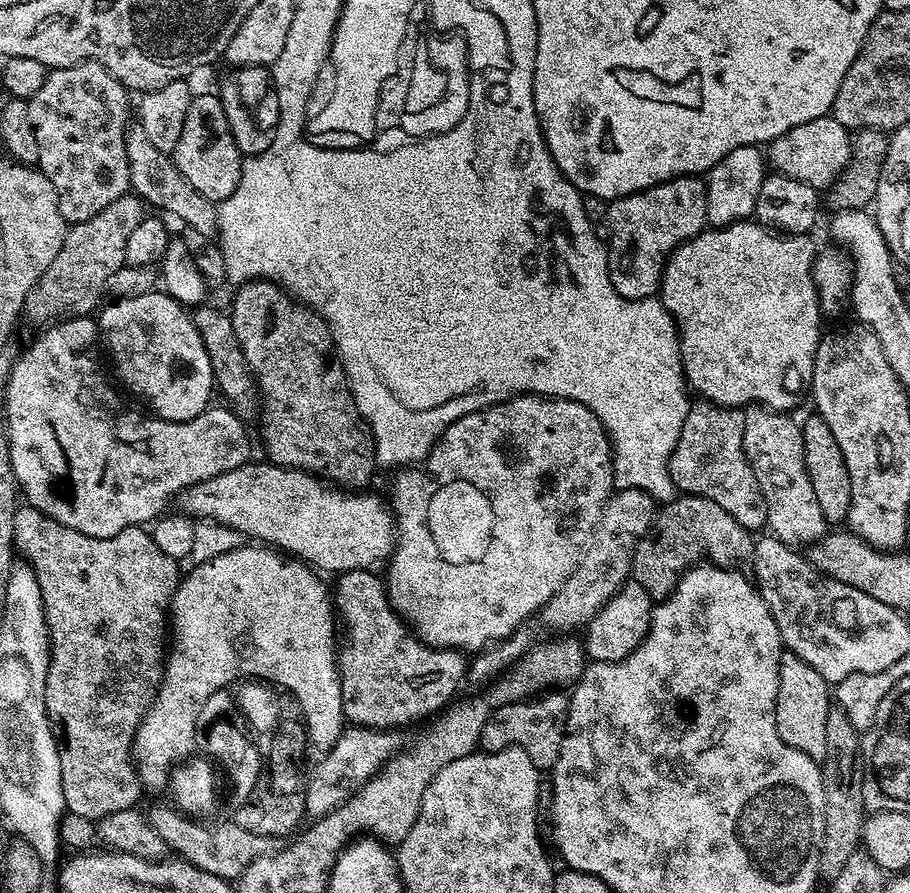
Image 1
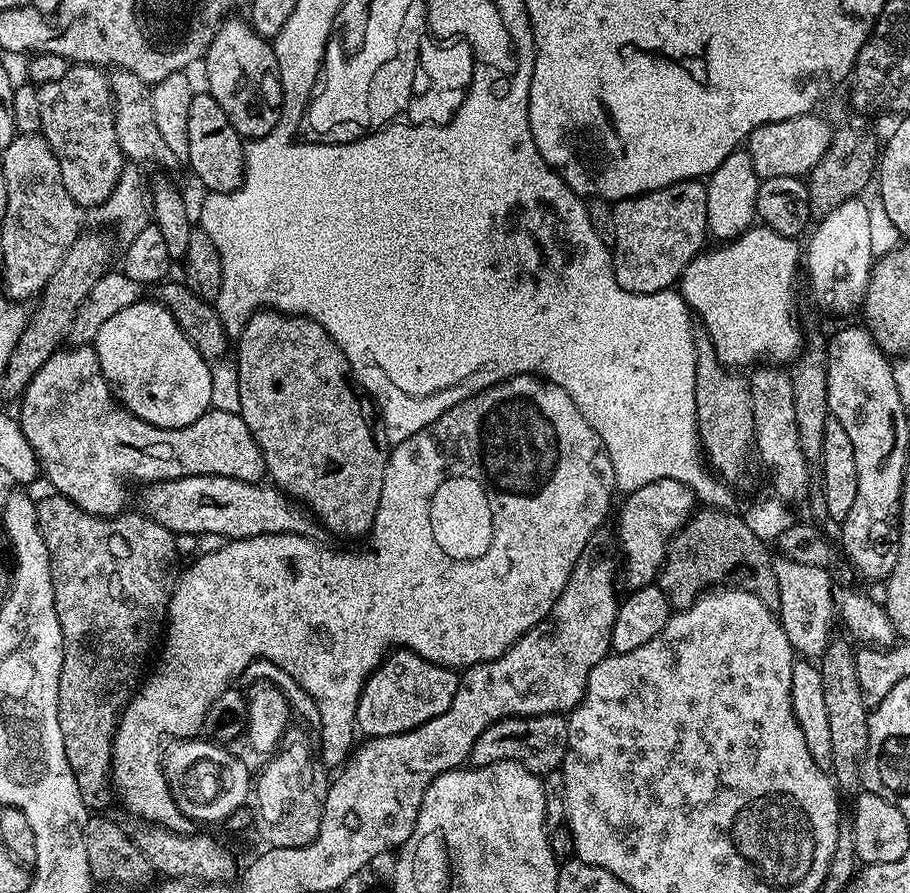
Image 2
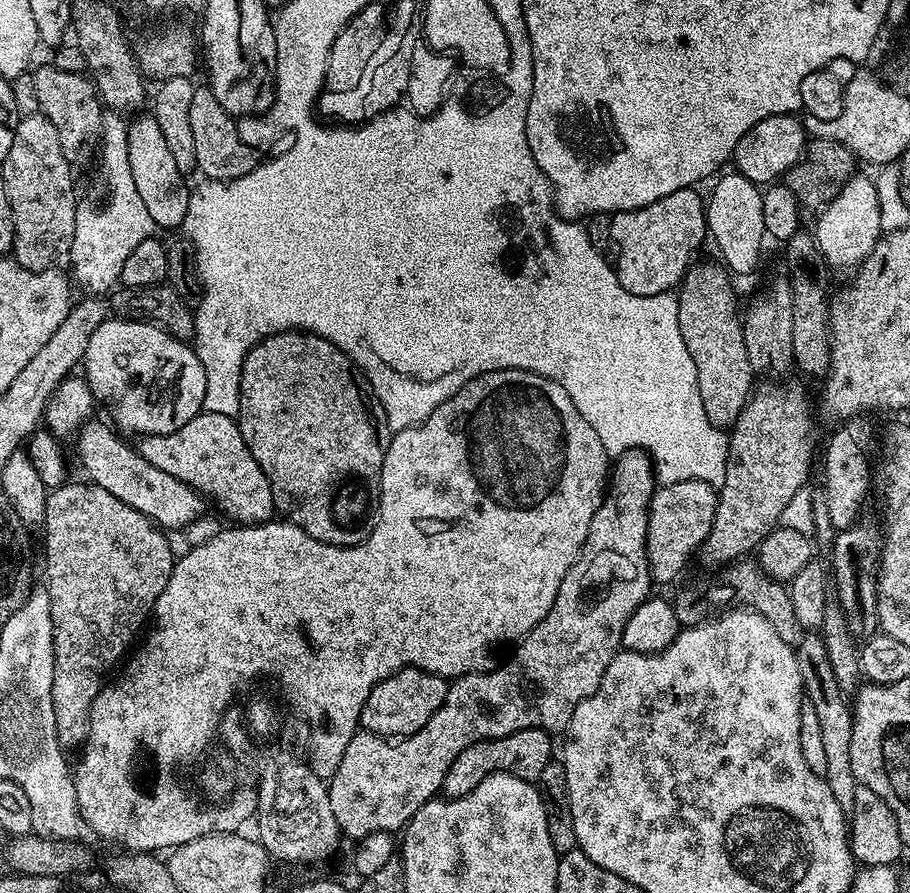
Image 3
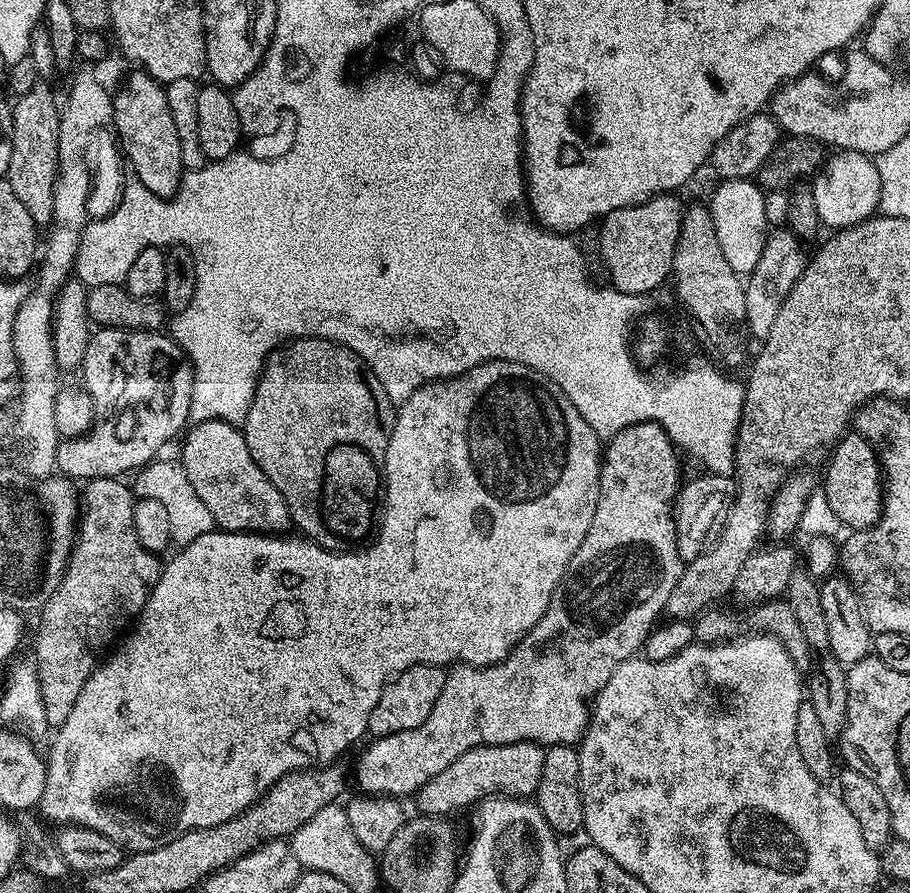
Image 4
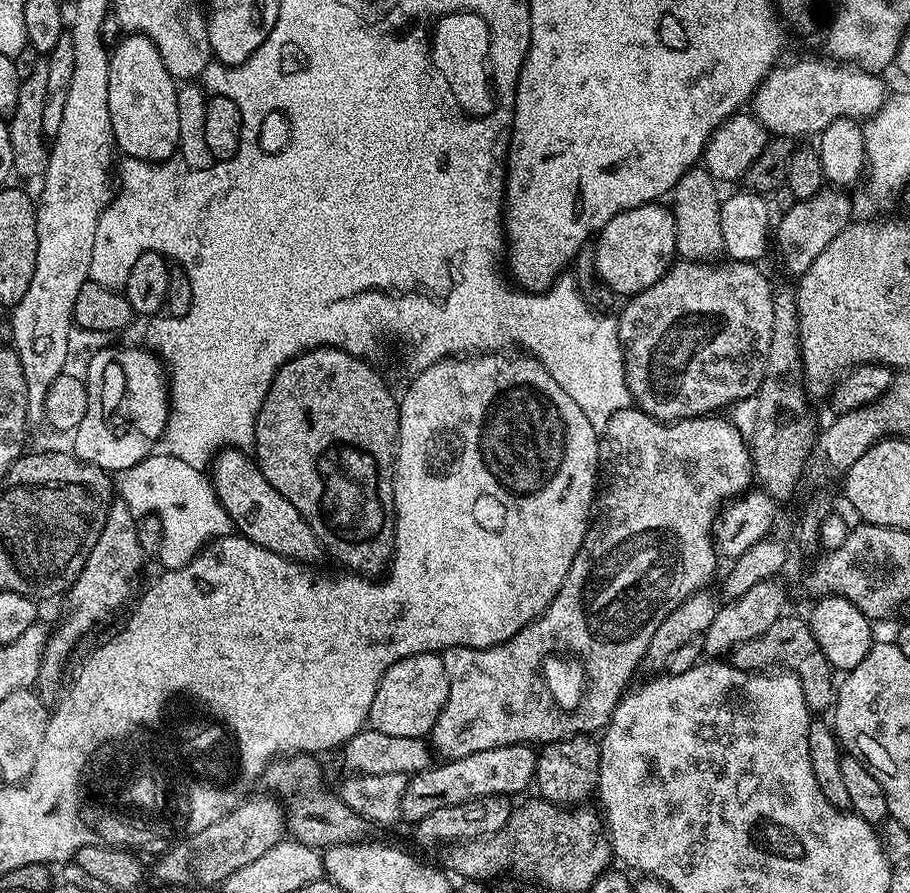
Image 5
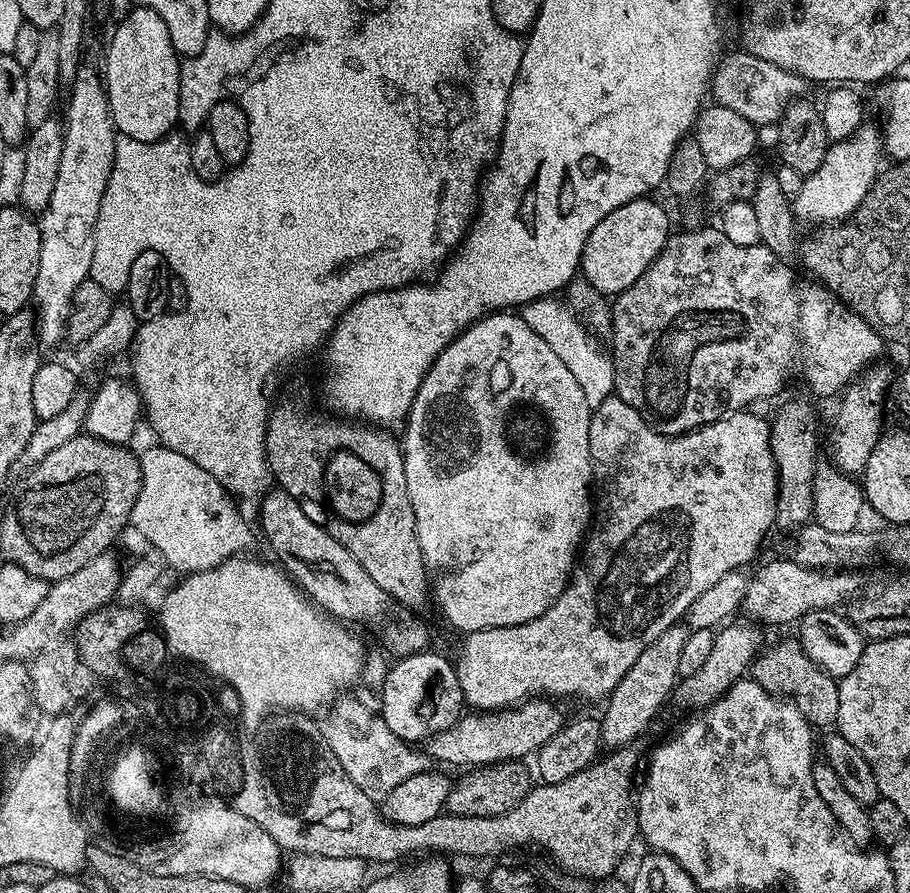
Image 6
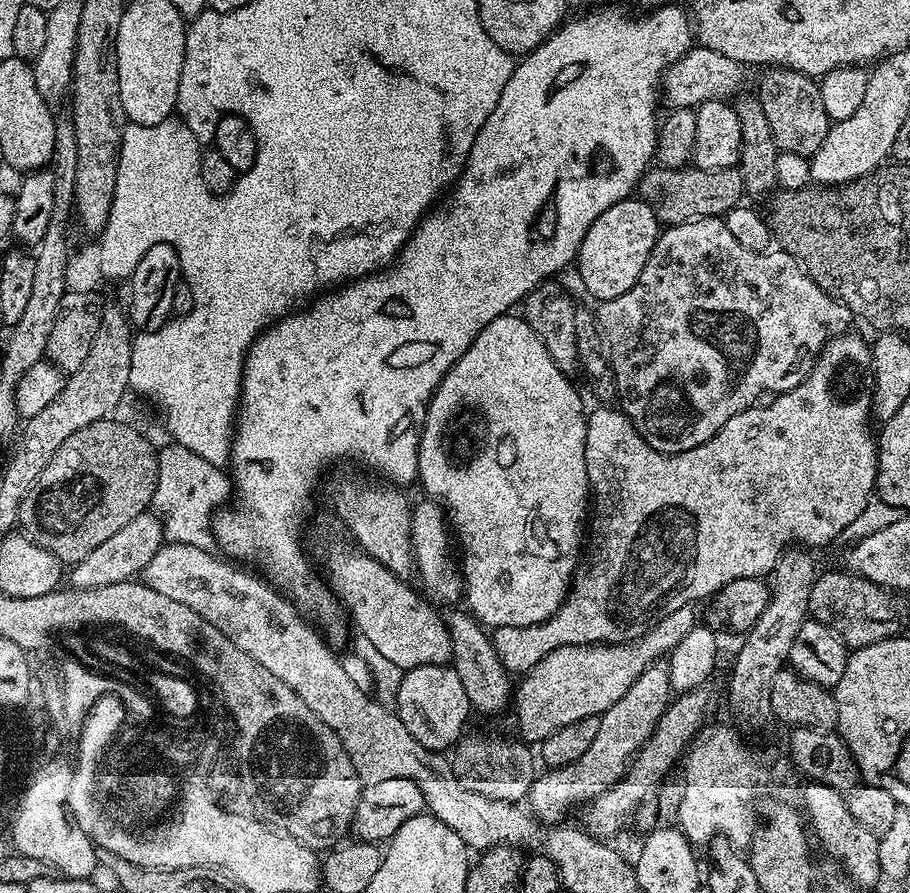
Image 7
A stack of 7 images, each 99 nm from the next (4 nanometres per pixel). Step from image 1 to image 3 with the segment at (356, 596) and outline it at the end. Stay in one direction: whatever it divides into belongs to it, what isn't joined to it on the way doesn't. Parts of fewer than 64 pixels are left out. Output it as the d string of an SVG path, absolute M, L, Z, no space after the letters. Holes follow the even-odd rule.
M404 668L401 672L395 672L370 690L370 698L366 698L362 706L360 728L389 738L414 734L422 730L430 718L434 718L438 706L442 706L446 698L448 686L449 681L445 677L423 672L420 668Z

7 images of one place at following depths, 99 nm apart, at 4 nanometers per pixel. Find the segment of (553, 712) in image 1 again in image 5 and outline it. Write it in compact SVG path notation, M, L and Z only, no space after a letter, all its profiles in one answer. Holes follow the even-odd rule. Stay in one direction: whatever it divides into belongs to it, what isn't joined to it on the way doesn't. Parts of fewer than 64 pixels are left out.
M511 744L478 750L478 754L466 754L466 758L433 763L409 779L400 815L405 821L415 822L426 818L426 814L434 814L434 810L446 810L483 796L515 797L515 792L533 787L537 755L537 749L531 744Z

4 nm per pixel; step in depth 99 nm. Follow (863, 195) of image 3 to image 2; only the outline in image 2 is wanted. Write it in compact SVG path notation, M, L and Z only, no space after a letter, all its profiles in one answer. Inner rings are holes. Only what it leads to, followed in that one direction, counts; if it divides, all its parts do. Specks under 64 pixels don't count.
M852 197L851 199L847 200L840 206L836 207L834 210L830 212L826 217L823 217L818 223L820 223L816 230L813 229L813 232L809 235L809 242L808 248L807 244L804 250L804 268L807 272L808 270L808 278L810 280L810 286L812 288L812 296L817 304L817 306L834 315L834 316L846 316L852 313L854 310L859 311L861 306L864 303L864 295L868 291L868 280L871 276L872 265L874 263L874 257L871 252L870 246L870 218L869 218L869 210L867 201L859 197Z

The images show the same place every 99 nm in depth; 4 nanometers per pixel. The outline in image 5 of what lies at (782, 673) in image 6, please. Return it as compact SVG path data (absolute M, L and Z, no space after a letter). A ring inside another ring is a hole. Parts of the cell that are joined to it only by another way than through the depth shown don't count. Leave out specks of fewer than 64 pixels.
M781 614L772 626L764 634L758 634L745 644L739 644L737 648L732 649L730 653L730 663L735 668L744 672L759 672L768 670L775 666L780 670L787 670L793 676L798 678L802 686L802 694L806 698L806 706L809 713L824 714L824 712L833 707L836 699L837 685L832 684L834 670L826 662L826 658L820 650L814 638L812 631L808 629L807 619L796 616Z

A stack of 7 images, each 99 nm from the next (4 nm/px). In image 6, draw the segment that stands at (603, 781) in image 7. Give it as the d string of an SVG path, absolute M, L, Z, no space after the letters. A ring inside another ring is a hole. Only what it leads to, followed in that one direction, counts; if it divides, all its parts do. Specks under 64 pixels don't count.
M683 623L672 624L642 654L638 654L638 662L622 674L622 682L614 686L614 690L608 695L603 705L604 716L602 715L602 727L600 739L603 747L608 750L615 750L631 745L635 736L640 736L648 728L648 723L660 712L664 703L669 703L672 691L676 688L676 682L680 676L678 662L682 658L682 649L686 647L686 638L689 629Z

